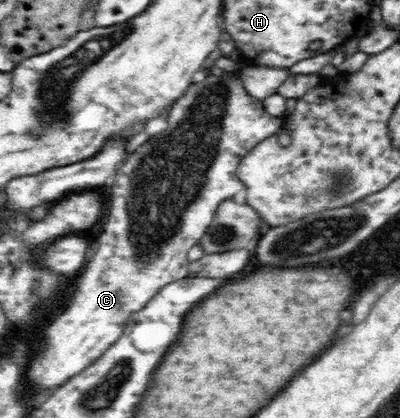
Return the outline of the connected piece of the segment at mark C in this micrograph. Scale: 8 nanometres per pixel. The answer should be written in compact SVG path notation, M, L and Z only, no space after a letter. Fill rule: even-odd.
M232 50L227 58L231 59L236 68L231 71L224 71L219 76L207 76L200 82L191 83L191 86L187 88L185 94L179 97L177 101L171 106L167 117L168 128L155 136L151 136L147 140L147 144L143 144L141 148L137 148L129 160L117 169L117 178L115 178L115 184L111 186L111 204L107 208L107 226L103 226L103 232L99 236L99 248L95 252L95 256L91 258L91 262L83 268L81 276L75 276L75 279L79 278L79 288L69 304L69 308L55 318L55 322L45 330L45 342L41 342L37 354L33 356L31 364L29 364L29 372L27 372L27 378L29 378L29 386L31 386L31 394L39 394L39 392L47 392L47 390L53 390L57 386L63 385L69 378L75 376L85 370L89 364L93 364L108 348L118 342L119 337L123 334L124 326L129 320L132 314L139 312L143 307L147 306L147 303L152 299L164 286L171 284L171 282L178 281L179 279L187 277L188 274L188 252L192 246L200 244L200 238L206 233L207 227L214 221L215 210L228 199L238 199L245 192L246 188L243 185L243 181L238 178L237 170L239 162L242 161L243 157L246 157L250 153L251 148L254 148L259 142L265 140L265 138L271 137L271 134L278 133L281 124L283 123L282 117L271 116L263 106L263 101L258 98L253 98L243 86L240 72L243 70L243 66L238 66L238 58L240 54L236 50Z

